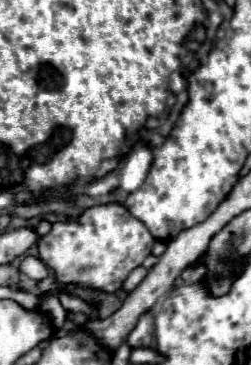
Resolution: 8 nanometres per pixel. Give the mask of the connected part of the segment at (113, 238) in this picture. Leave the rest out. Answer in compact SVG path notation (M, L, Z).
M108 203L86 209L76 221L58 221L50 233L40 237L40 261L54 271L62 285L78 285L82 289L116 293L128 273L144 263L152 253L154 237L144 223L134 219L124 205Z

